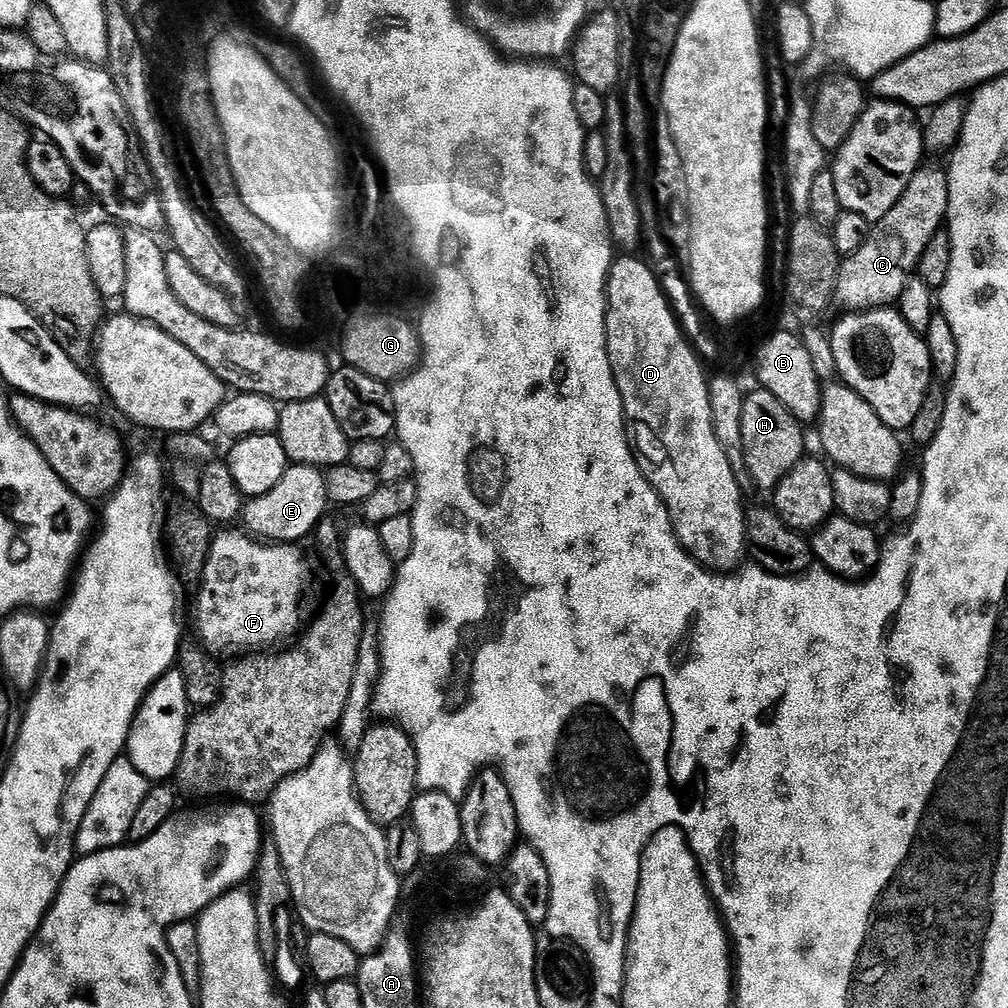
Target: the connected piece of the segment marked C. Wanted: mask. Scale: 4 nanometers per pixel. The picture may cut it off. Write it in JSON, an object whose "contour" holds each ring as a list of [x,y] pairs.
{"contour":[[[922,166],[910,178],[910,186],[894,202],[894,206],[886,215],[871,225],[871,232],[865,238],[863,246],[852,255],[845,255],[840,265],[838,282],[836,283],[837,301],[841,300],[848,310],[867,310],[870,308],[886,308],[895,305],[909,276],[917,271],[920,255],[926,250],[930,240],[937,231],[943,229],[948,215],[948,174],[943,167],[928,168]]]}

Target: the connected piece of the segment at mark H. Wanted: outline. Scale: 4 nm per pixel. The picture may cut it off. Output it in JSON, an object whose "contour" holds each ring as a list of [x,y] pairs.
{"contour":[[[763,390],[748,392],[743,397],[741,414],[741,448],[745,454],[745,468],[748,480],[760,488],[774,490],[794,470],[799,460],[805,459],[804,432],[802,424],[792,416],[772,393]]]}

